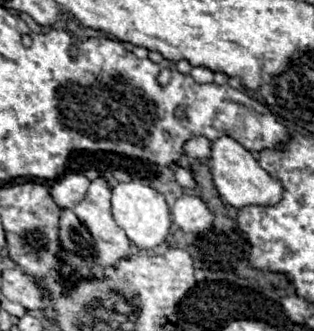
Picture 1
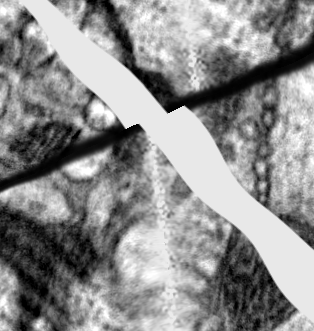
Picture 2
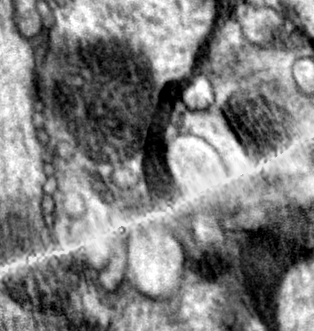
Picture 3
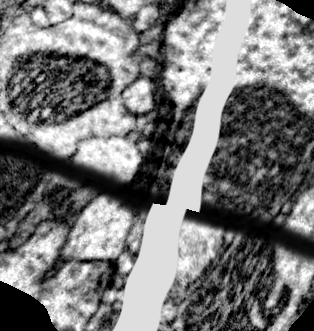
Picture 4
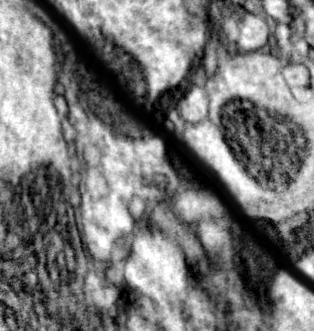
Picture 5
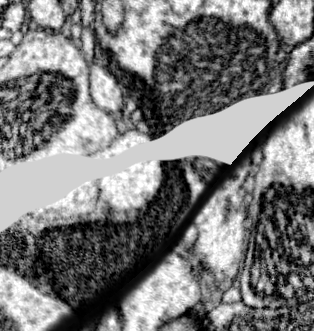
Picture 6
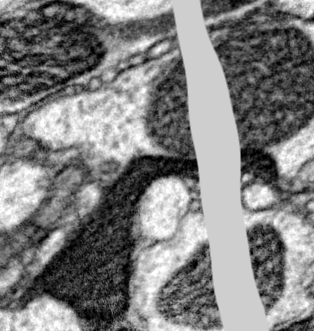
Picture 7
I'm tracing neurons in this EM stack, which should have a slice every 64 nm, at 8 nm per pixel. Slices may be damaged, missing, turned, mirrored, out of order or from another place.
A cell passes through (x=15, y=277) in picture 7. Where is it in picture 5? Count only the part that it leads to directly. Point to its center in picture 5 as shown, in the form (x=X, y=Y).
(x=248, y=324)

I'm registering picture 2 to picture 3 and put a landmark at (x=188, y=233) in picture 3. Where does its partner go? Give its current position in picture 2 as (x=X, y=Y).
(x=111, y=229)

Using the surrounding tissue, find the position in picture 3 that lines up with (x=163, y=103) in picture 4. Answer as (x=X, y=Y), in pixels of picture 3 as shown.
(x=177, y=87)

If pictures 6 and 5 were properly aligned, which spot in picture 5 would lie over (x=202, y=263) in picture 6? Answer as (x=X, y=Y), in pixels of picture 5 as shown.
(x=124, y=242)

